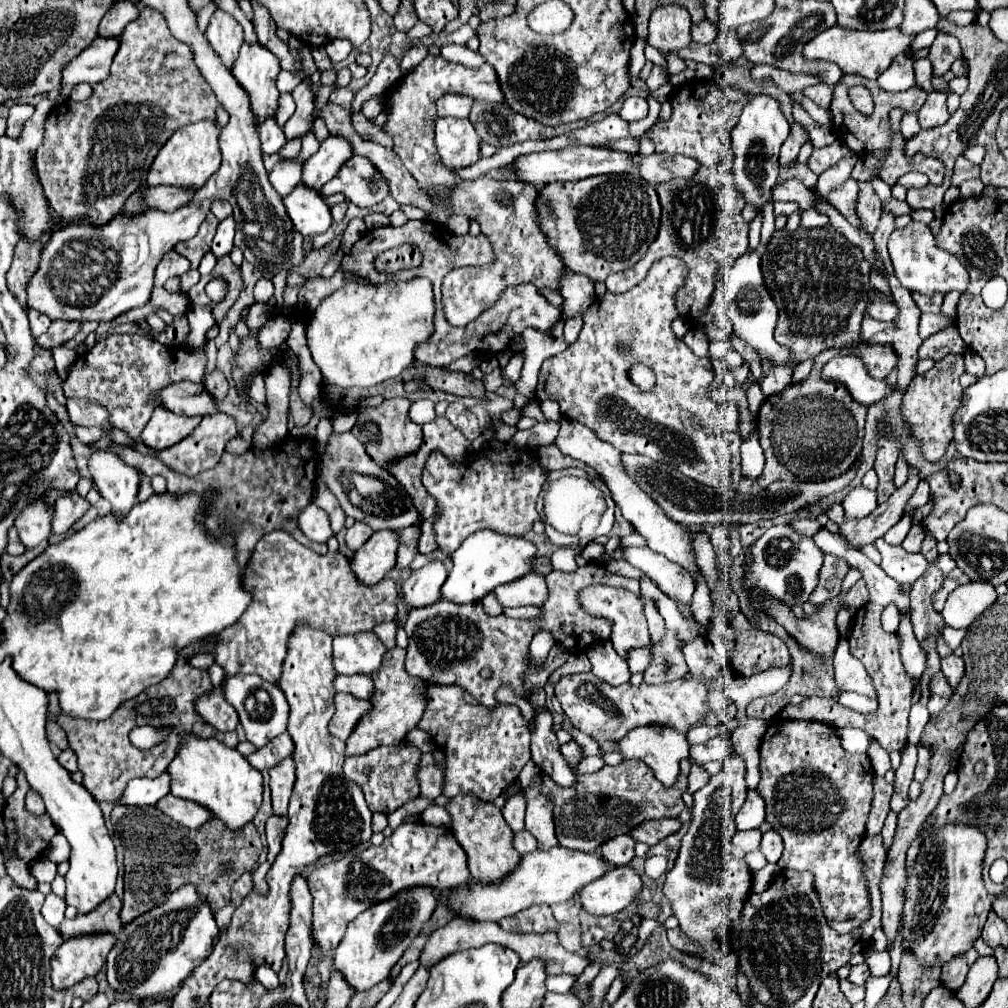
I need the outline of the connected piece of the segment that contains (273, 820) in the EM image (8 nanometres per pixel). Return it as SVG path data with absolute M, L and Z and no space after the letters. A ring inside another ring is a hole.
M271 816L265 824L267 844L269 844L269 856L267 856L269 864L273 864L275 856L281 852L281 842L283 842L283 836L285 836L285 828L287 828L287 818L279 818L279 816Z

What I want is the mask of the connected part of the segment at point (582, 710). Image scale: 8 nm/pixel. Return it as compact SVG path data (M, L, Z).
M583 672L563 676L555 684L555 696L561 702L567 720L575 728L595 738L603 752L613 752L613 742L637 726L671 726L679 732L689 732L689 728L701 722L709 710L707 688L697 680L673 680L657 686L649 686L645 682L641 686L631 686L629 682L621 686L609 686L593 672Z

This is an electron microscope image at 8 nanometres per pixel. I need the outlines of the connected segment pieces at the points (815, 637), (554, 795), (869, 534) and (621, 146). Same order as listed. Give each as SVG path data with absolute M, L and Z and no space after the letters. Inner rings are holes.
M850 568L845 576L845 580L843 580L843 584L841 584L841 592L839 592L833 600L827 600L827 602L823 602L821 606L817 606L817 610L815 610L809 618L797 618L797 616L793 614L793 610L791 610L785 602L781 602L781 600L777 600L777 598L769 598L769 596L761 594L761 596L757 596L757 600L759 600L759 604L767 610L767 614L773 616L773 618L775 618L791 636L795 636L805 648L813 650L815 654L829 654L829 652L835 650L835 646L837 646L837 642L839 642L839 632L837 632L835 618L837 618L837 612L841 610L841 598L845 596L845 592L847 592L859 578L861 578L861 572L855 568Z
M571 740L571 742L567 742L567 744L561 746L561 754L569 762L569 766L575 772L577 780L575 780L573 786L565 788L565 786L555 784L551 780L551 776L547 772L543 772L543 776L541 776L541 794L545 798L549 798L551 804L553 804L553 820L555 820L557 840L565 848L583 850L583 852L599 852L599 848L607 840L611 840L613 836L619 836L619 834L629 834L633 828L637 828L645 820L677 818L685 810L683 798L681 798L681 804L679 804L679 792L683 794L687 790L687 774L689 774L689 762L687 760L681 760L681 772L677 776L677 782L673 786L665 786L665 784L661 784L653 776L653 770L643 760L623 760L617 766L603 766L601 770L597 770L593 774L579 774L577 766L579 766L579 760L585 756L583 750L581 750L581 746L575 740Z
M911 466L909 468L909 478L903 486L899 486L887 502L879 504L869 516L861 518L861 520L851 520L851 522L845 522L843 518L843 508L841 504L831 504L825 514L835 520L839 524L839 530L843 532L843 536L847 536L847 540L851 540L851 544L855 544L855 548L863 546L863 544L869 544L869 542L875 542L877 538L885 536L885 532L889 528L893 528L903 512L905 512L905 506L907 502L911 500L913 492L917 490L917 484L919 484L921 476L919 476L919 468Z
M627 136L627 138L621 138L621 140L609 140L609 148L637 154L637 152L639 152L639 142L635 142L635 138Z

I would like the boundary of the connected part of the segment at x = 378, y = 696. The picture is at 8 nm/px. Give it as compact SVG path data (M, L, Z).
M393 648L385 656L383 670L379 670L379 672L375 672L375 676L371 676L375 682L375 692L371 696L373 710L371 710L371 716L365 716L359 722L359 728L355 728L355 732L347 738L347 742L345 742L347 756L353 756L353 754L359 756L359 754L365 754L383 744L399 744L421 722L423 712L427 708L427 694L425 694L427 686L421 678L407 676L403 662L405 662L405 650Z

